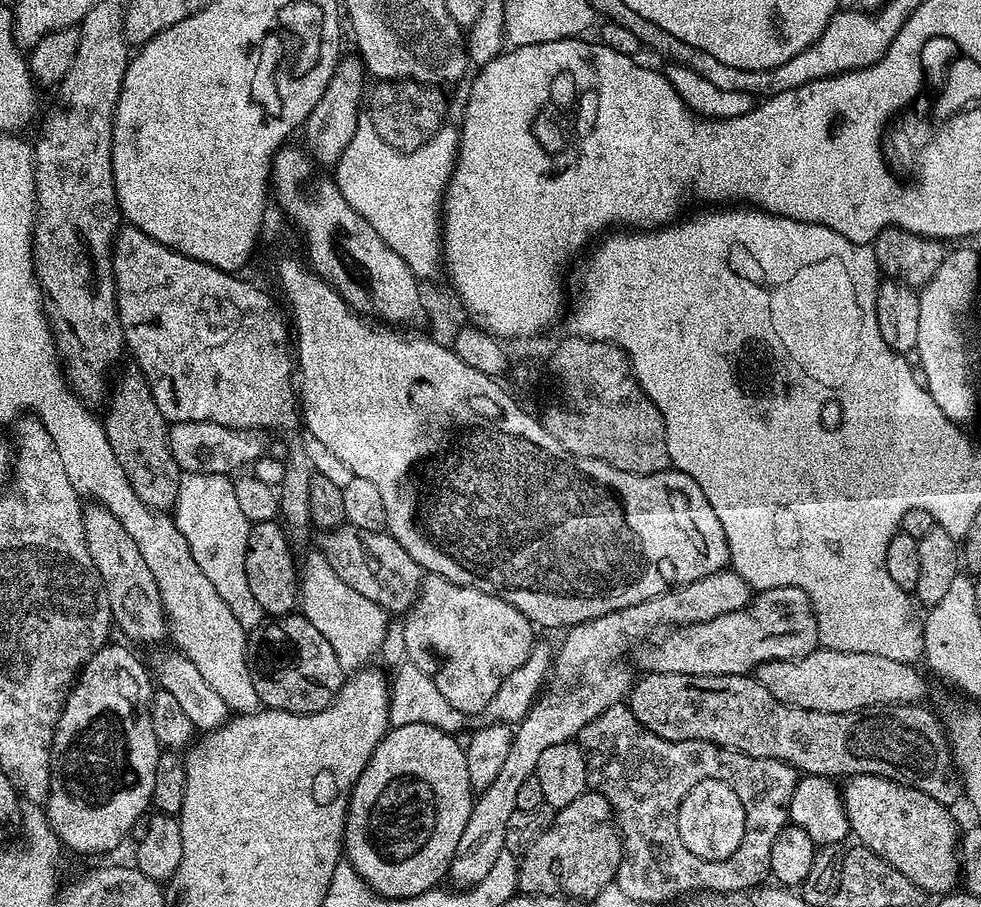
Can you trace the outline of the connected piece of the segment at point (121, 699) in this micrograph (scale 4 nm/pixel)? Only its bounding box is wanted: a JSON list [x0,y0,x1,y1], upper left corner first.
[46,642,162,854]

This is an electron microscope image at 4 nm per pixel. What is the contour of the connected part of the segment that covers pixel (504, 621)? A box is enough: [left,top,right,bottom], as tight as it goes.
[403,574,534,714]

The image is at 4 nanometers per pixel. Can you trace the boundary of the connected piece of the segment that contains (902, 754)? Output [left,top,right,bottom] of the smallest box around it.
[626,672,962,805]

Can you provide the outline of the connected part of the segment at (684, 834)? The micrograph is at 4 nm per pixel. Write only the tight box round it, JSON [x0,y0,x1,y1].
[678,780,746,860]

